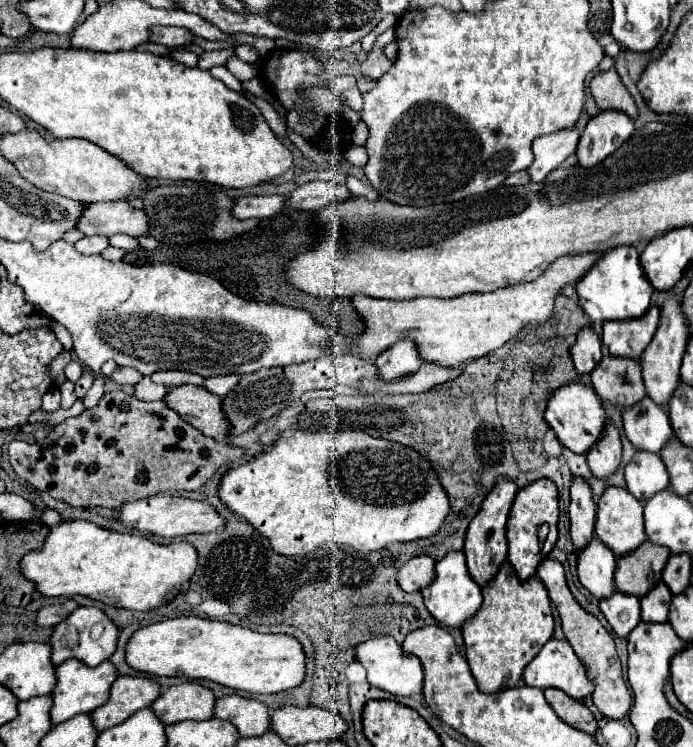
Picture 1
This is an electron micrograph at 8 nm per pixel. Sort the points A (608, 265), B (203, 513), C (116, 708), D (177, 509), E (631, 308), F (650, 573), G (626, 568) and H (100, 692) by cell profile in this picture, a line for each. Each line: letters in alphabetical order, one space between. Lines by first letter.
A E
B D
C
F G
H

